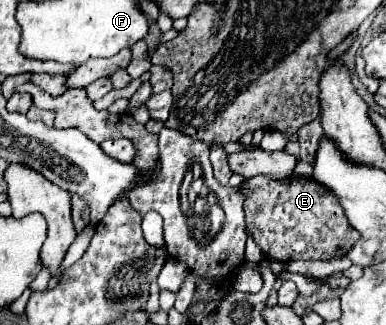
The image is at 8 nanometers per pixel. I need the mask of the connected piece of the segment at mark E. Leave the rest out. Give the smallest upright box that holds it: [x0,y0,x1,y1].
[245,177,359,261]

